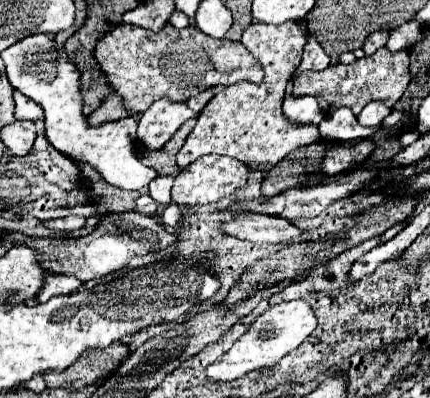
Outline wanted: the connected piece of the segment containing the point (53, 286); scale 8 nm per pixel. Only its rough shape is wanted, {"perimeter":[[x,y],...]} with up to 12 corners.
{"perimeter":[[49,273],[39,303],[69,295],[83,283],[77,277]]}

